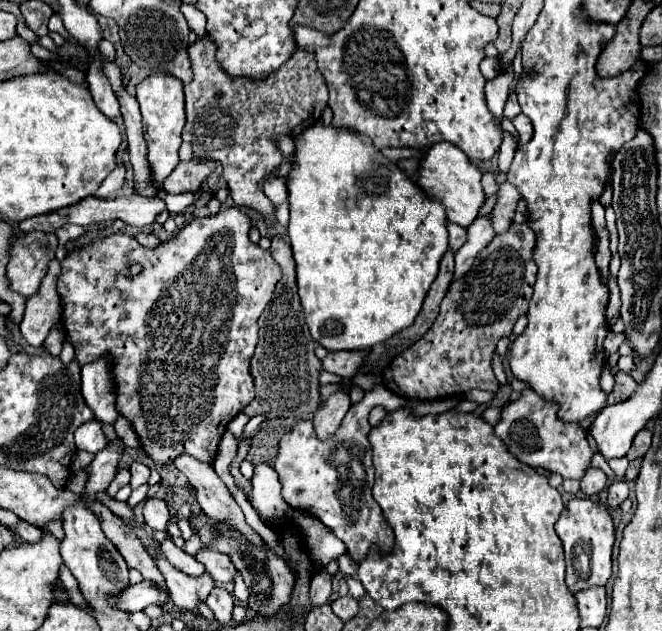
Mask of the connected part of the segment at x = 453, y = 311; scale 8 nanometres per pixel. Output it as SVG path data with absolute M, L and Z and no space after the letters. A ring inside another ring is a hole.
M514 223L510 231L496 235L476 257L474 267L462 277L454 279L444 301L440 313L432 325L432 329L416 341L410 349L400 353L382 373L384 387L394 395L408 395L418 399L440 399L448 395L468 393L472 389L484 389L496 393L500 389L494 371L492 371L492 357L496 343L502 337L512 335L512 327L520 315L526 315L528 303L532 297L532 287L536 281L536 263L532 259L536 245L536 235L528 223Z

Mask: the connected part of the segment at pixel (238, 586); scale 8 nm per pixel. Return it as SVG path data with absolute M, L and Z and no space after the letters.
M238 573L234 579L233 595L241 602L247 603L250 597L250 591L246 584L243 583L243 578Z

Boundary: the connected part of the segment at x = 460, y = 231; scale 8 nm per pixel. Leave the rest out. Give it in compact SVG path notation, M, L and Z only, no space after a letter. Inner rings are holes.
M448 223L448 231L450 231L450 249L452 253L456 253L462 247L462 243L466 241L466 229L456 223Z

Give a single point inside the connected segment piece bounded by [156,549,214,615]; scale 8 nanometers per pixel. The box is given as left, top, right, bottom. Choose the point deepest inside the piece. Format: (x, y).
(187, 593)

